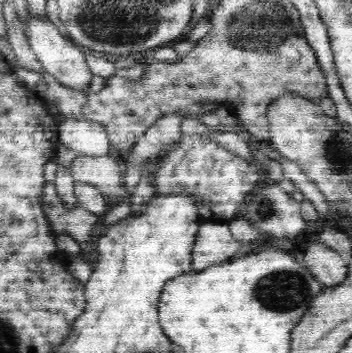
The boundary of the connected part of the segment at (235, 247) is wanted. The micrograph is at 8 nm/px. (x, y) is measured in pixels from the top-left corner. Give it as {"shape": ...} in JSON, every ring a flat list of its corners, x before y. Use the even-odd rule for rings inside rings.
{"shape":[[206,222,198,228,194,239,191,268,194,271,201,271,211,264,223,263,241,252,244,246,232,236,227,222,224,224]]}

